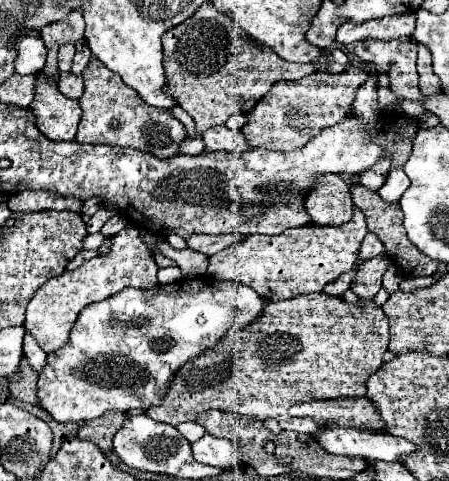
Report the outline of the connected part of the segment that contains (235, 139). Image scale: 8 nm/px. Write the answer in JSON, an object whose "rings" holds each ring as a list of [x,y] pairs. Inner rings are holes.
{"rings":[[[227,124],[223,126],[213,126],[203,134],[205,140],[205,148],[207,152],[227,151],[237,152],[237,150],[245,150],[249,148],[247,142],[243,140],[243,132],[235,132],[231,130]]]}

